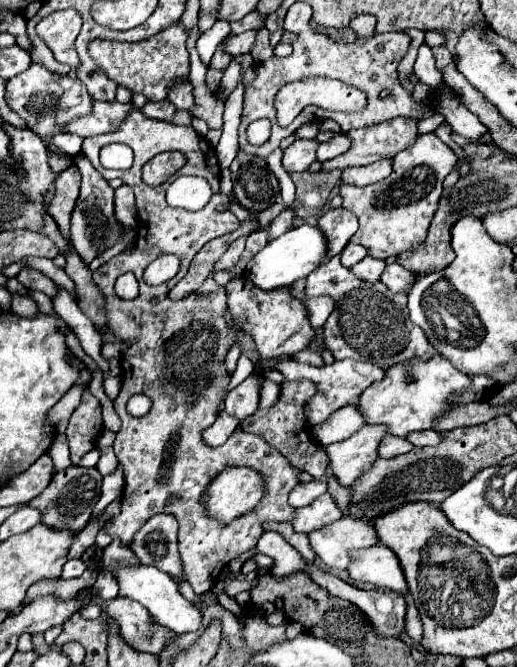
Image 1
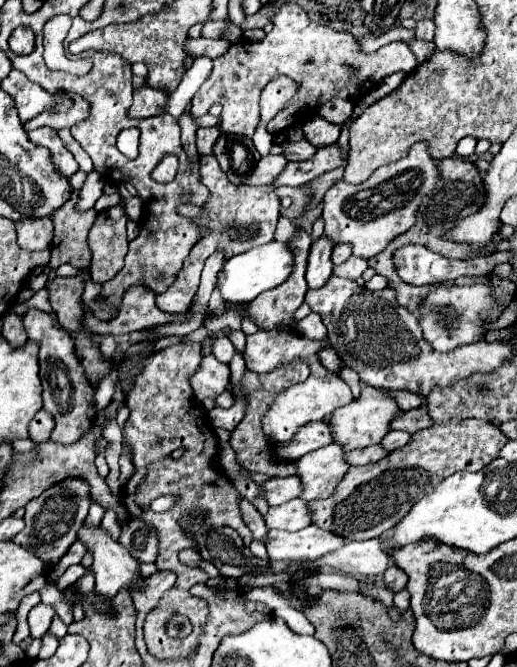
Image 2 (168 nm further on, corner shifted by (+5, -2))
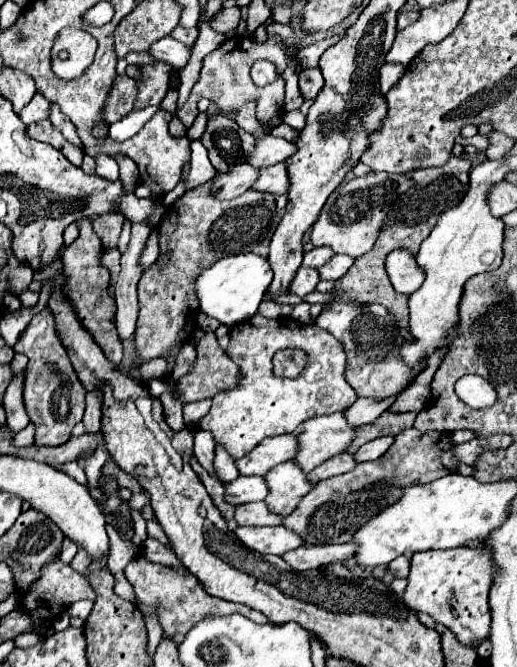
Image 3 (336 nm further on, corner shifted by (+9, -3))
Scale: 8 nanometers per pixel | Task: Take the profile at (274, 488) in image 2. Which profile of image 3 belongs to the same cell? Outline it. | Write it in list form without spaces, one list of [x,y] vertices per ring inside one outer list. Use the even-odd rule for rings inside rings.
[[[239,476],[237,480],[227,484],[223,500],[237,506],[245,502],[265,500],[265,496],[267,496],[267,484],[263,476]]]

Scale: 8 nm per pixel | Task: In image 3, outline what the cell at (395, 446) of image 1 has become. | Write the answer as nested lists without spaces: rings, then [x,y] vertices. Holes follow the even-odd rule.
[[[347,452],[337,454],[337,456],[333,456],[333,460],[325,460],[325,464],[319,464],[317,468],[313,468],[313,470],[309,472],[309,482],[311,482],[311,484],[317,484],[317,482],[321,482],[321,480],[325,480],[325,478],[345,474],[345,472],[353,470],[355,466],[357,466],[357,464],[355,464],[355,460],[353,460],[353,454],[347,454]]]

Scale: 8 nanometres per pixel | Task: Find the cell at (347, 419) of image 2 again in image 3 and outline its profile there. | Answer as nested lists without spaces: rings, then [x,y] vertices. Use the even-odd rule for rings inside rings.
[[[343,412],[305,420],[297,434],[297,458],[293,458],[293,462],[301,464],[305,472],[311,472],[311,468],[341,454],[353,436],[355,430],[347,424]]]

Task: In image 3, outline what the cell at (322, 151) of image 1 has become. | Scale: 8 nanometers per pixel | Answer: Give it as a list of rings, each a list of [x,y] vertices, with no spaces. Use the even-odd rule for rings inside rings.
[[[267,134],[265,138],[255,140],[253,152],[247,156],[247,164],[253,164],[253,168],[263,168],[271,164],[285,162],[289,156],[295,154],[295,144],[287,142],[283,138],[275,138]]]

